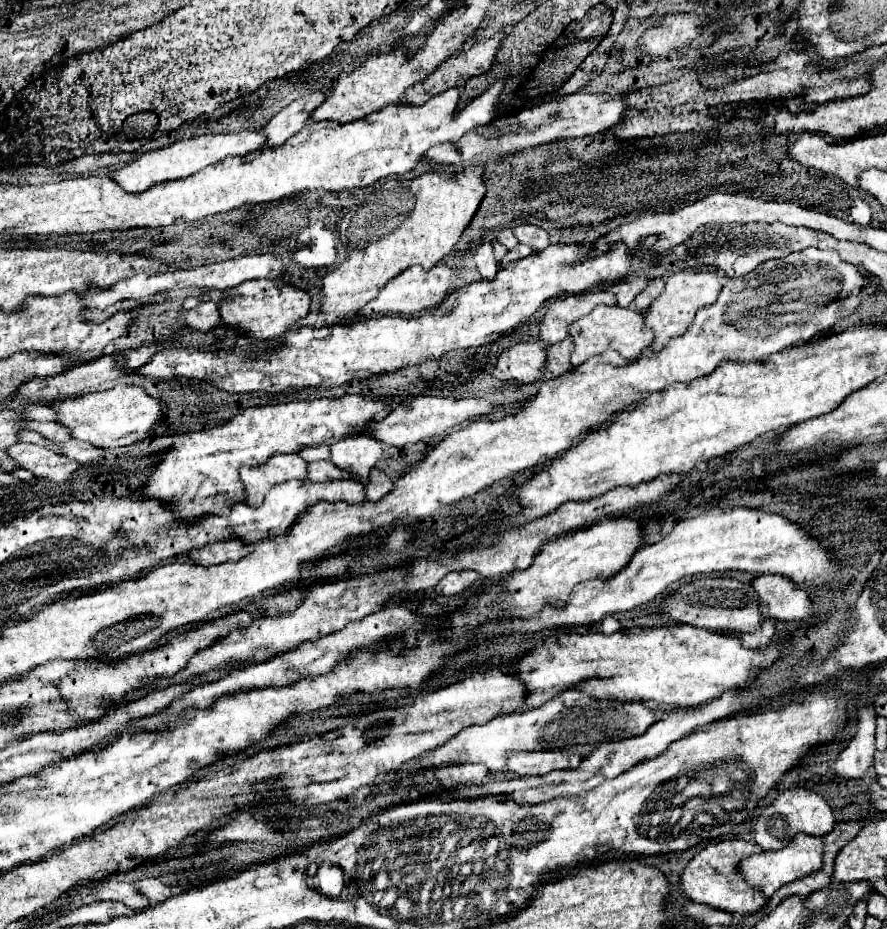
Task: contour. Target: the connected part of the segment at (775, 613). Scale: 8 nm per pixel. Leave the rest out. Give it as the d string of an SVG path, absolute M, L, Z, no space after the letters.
M762 574L752 582L760 594L760 612L784 622L816 622L816 606L810 594L780 574Z

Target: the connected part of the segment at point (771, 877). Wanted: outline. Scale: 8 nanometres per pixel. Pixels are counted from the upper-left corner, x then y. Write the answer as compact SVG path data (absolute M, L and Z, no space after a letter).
M796 834L796 838L792 838L790 846L786 846L782 850L768 850L768 852L752 854L752 856L744 858L736 870L748 886L752 886L754 890L760 890L766 898L770 898L784 884L804 878L806 874L822 868L822 844L824 844L822 838Z

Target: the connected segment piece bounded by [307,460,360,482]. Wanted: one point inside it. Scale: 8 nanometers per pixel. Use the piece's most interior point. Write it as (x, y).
(322, 471)

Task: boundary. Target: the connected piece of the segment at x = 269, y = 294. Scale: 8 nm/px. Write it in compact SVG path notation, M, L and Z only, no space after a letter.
M248 280L236 288L230 288L220 306L220 316L224 326L250 332L256 338L274 338L280 336L284 330L294 326L300 318L308 314L310 308L310 294L300 290L288 282L276 284L278 280Z

